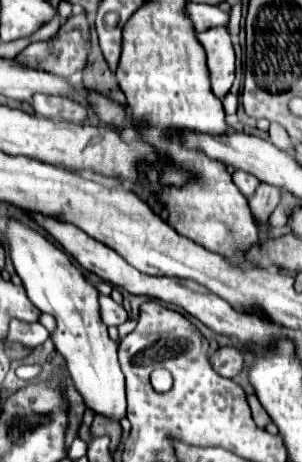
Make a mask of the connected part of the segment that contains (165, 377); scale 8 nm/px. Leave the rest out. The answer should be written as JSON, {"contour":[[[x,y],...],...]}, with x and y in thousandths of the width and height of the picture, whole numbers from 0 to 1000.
{"contour":[[[510,801],[503,805],[503,835],[523,848],[556,848],[570,840],[570,814],[556,801]]]}

